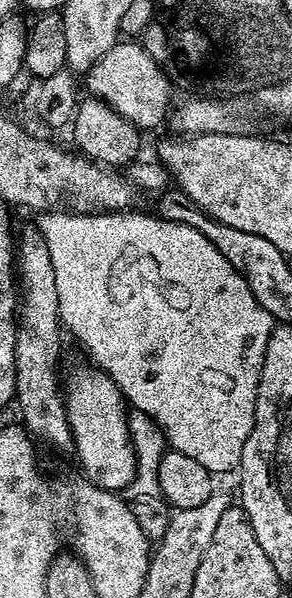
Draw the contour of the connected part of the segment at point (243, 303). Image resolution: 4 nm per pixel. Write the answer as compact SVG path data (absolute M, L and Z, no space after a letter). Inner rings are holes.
M53 209L48 213L38 214L35 219L35 226L41 230L41 235L47 241L47 249L51 253L51 269L55 269L55 293L59 293L62 324L67 328L68 334L70 331L81 342L82 349L93 358L90 360L109 374L111 381L115 381L121 394L125 396L126 404L132 408L129 411L129 432L136 453L137 471L130 485L125 486L119 493L128 503L150 500L158 496L159 465L167 450L165 439L172 450L187 453L187 457L195 457L195 461L199 461L199 465L203 465L203 469L210 473L229 471L232 467L234 470L240 464L243 445L247 445L247 437L251 433L255 417L257 386L263 369L263 357L267 353L267 341L275 326L273 316L267 313L267 309L263 309L263 305L259 305L259 301L255 301L255 293L247 289L247 281L243 281L243 277L229 264L227 257L223 257L223 253L219 253L219 249L215 249L215 245L211 245L211 241L207 241L207 237L203 237L199 229L153 215L140 215L137 209L106 211L96 215L78 215L65 209ZM195 387L203 389L203 393L197 393L197 397L195 393L193 397L184 397L187 395L187 389Z

